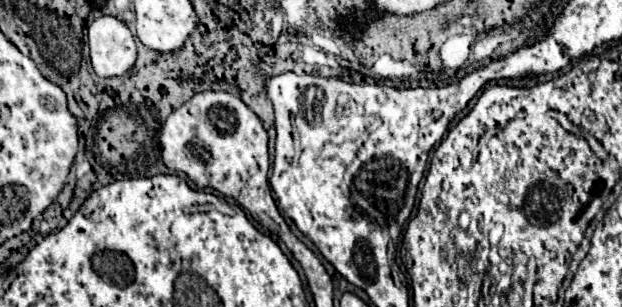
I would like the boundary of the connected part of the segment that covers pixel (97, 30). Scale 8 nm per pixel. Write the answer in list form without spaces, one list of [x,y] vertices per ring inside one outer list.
[[[101,16],[89,24],[91,64],[97,76],[121,76],[137,58],[135,38],[129,28],[113,16]]]

